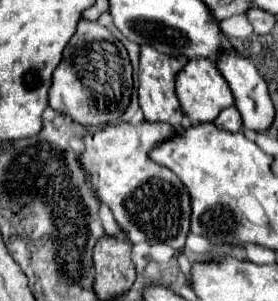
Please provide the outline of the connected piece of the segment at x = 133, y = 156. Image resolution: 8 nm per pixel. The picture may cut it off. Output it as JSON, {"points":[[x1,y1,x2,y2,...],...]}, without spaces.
{"points":[[141,122,137,126,107,126,83,138,85,152,79,160,85,164,83,168,87,174,99,174,95,192,99,200,111,208,117,224,127,232,133,244,169,244,173,250,185,246,185,238,191,230,191,196,175,174,165,172,165,166,159,166,149,158,151,148,171,140,177,136,175,132,177,130,171,124]]}

